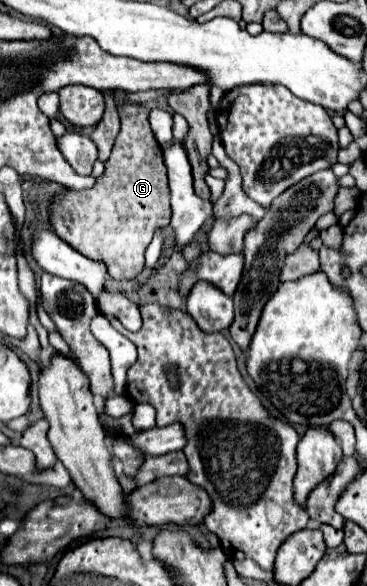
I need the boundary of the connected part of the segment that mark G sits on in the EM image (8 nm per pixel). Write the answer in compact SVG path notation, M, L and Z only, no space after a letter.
M123 92L115 94L121 130L115 148L105 162L105 174L91 190L69 190L57 196L51 206L51 226L55 234L87 258L103 260L113 280L135 278L145 268L145 250L157 228L165 228L171 218L167 170L163 150L149 126L149 108L123 102Z

